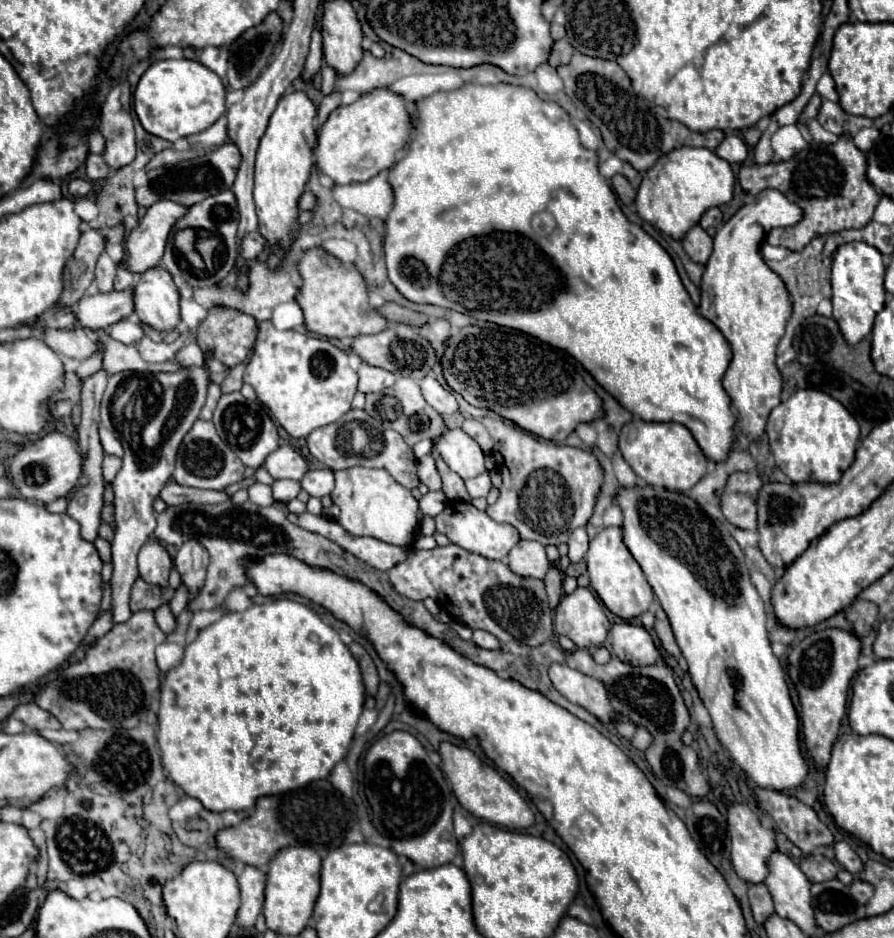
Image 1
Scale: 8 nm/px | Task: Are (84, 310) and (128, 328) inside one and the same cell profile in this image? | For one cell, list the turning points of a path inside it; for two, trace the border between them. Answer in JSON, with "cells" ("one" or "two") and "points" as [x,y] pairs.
{"cells":"two","points":[[106,330],[106,328],[109,328],[111,325],[114,325],[115,323],[122,321],[123,319],[128,319],[133,316]]}

